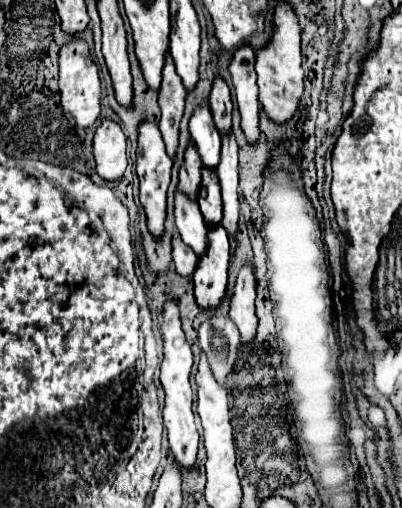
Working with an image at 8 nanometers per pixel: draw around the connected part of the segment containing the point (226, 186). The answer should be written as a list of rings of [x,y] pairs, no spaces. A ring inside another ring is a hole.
[[[223,137],[221,139],[221,161],[217,167],[217,177],[221,183],[221,195],[223,195],[223,229],[227,229],[231,249],[237,247],[235,235],[239,233],[239,167],[237,167],[237,143],[235,137]]]

